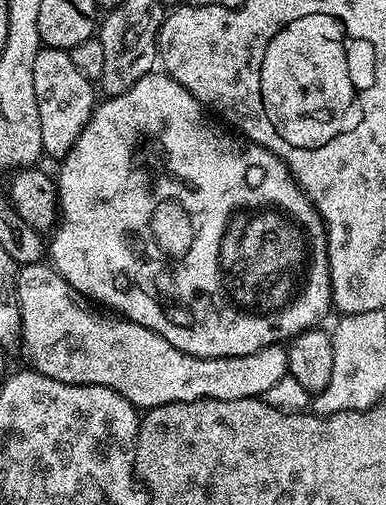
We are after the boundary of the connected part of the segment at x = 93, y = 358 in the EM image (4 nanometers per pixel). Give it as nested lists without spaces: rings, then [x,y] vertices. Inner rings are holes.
[[[47,263],[25,264],[17,271],[16,274],[16,305],[20,311],[20,344],[24,352],[28,355],[28,360],[33,369],[41,372],[46,378],[54,378],[58,382],[66,382],[67,384],[89,384],[90,386],[106,386],[110,390],[114,390],[118,394],[122,394],[127,400],[136,405],[137,409],[147,410],[149,408],[157,408],[166,403],[190,402],[191,400],[241,400],[243,396],[253,398],[263,397],[264,392],[268,392],[280,379],[285,379],[288,370],[288,354],[283,347],[271,344],[262,350],[258,350],[254,354],[246,354],[245,356],[219,356],[218,358],[202,358],[201,356],[191,356],[182,350],[178,350],[174,346],[170,346],[170,342],[166,342],[166,338],[162,338],[158,334],[154,334],[154,330],[146,330],[146,326],[135,324],[133,320],[125,320],[123,318],[112,318],[116,320],[107,320],[104,316],[99,316],[96,312],[91,312],[88,308],[83,308],[81,297],[73,288],[65,282],[56,272],[56,269]]]

